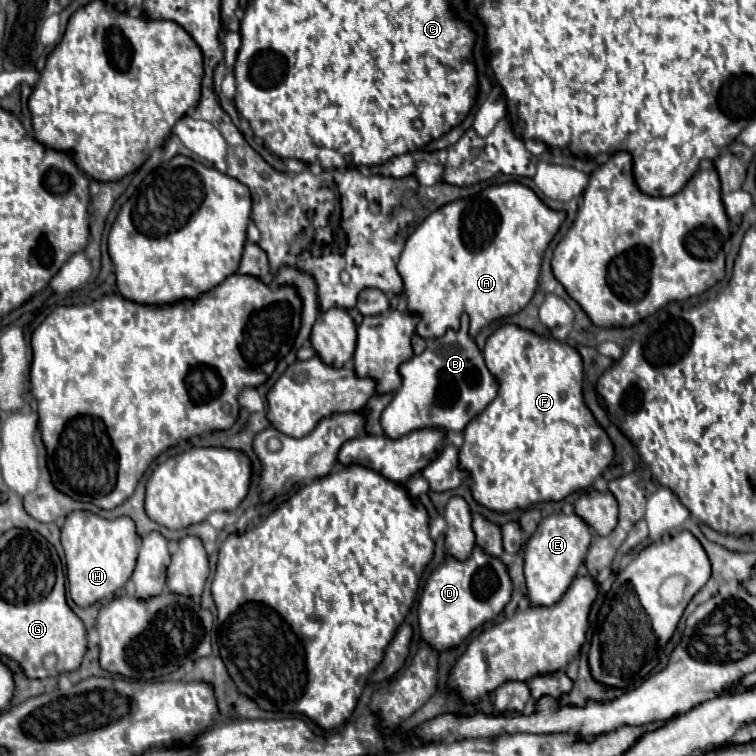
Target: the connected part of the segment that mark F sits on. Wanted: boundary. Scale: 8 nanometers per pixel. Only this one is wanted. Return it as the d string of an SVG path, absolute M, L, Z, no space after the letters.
M503 325L487 339L485 349L483 349L483 357L485 357L487 369L495 377L499 389L497 389L497 397L493 399L493 403L481 415L477 415L463 431L465 441L463 441L461 449L459 449L459 469L467 471L469 477L471 477L473 499L479 505L487 507L489 511L511 513L511 511L517 511L517 509L529 509L531 505L537 505L537 503L543 503L543 501L563 501L567 495L591 487L593 481L597 477L601 477L601 473L611 463L611 459L613 459L613 443L609 441L607 433L599 427L599 423L595 421L595 417L591 415L591 411L583 403L583 389L581 389L581 385L583 385L583 361L581 361L579 353L573 347L569 347L569 345L557 341L557 339L539 337L539 335L535 335L531 331L525 331L525 329L517 327L517 325Z

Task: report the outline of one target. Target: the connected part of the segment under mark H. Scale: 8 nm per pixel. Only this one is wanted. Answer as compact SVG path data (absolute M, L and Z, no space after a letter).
M73 511L61 529L61 545L67 559L69 595L75 605L89 607L101 599L113 599L129 581L137 559L135 525L129 517L103 519L87 511Z

